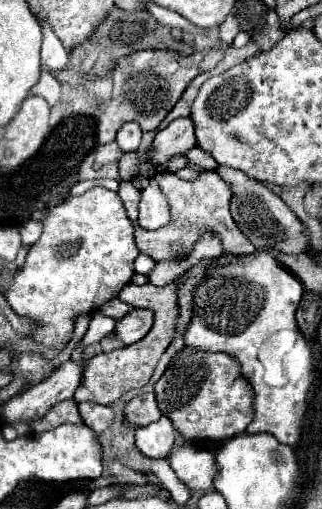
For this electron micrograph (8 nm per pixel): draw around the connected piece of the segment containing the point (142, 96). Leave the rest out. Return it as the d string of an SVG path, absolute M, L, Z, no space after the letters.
M228 16L220 24L220 46L216 50L202 50L188 56L170 50L142 50L118 60L114 64L114 70L110 72L110 78L114 82L112 96L108 100L100 100L96 110L98 142L100 144L112 142L116 138L118 128L122 128L124 122L136 122L144 132L156 130L158 124L166 118L166 114L180 100L188 84L198 74L212 70L224 58L226 48L232 46L232 40L238 32L240 32L238 16Z

